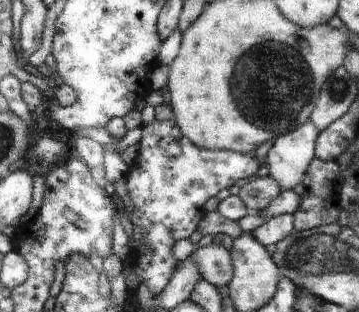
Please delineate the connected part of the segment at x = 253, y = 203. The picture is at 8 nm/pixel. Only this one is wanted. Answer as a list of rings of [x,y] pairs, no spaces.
[[[271,175],[257,177],[255,181],[245,183],[239,189],[239,199],[247,211],[247,217],[255,217],[255,213],[259,213],[267,203],[271,203],[281,191],[283,189],[279,181],[273,179]]]

